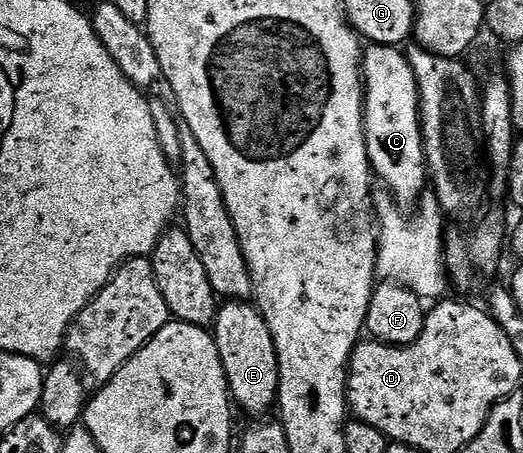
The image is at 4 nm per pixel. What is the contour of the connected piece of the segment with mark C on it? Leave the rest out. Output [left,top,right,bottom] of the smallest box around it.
[362,44,428,207]

